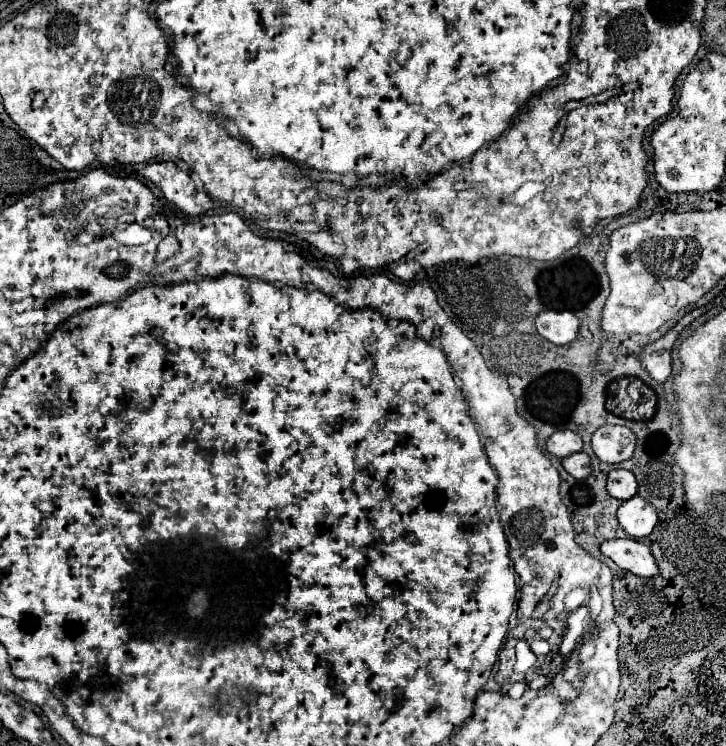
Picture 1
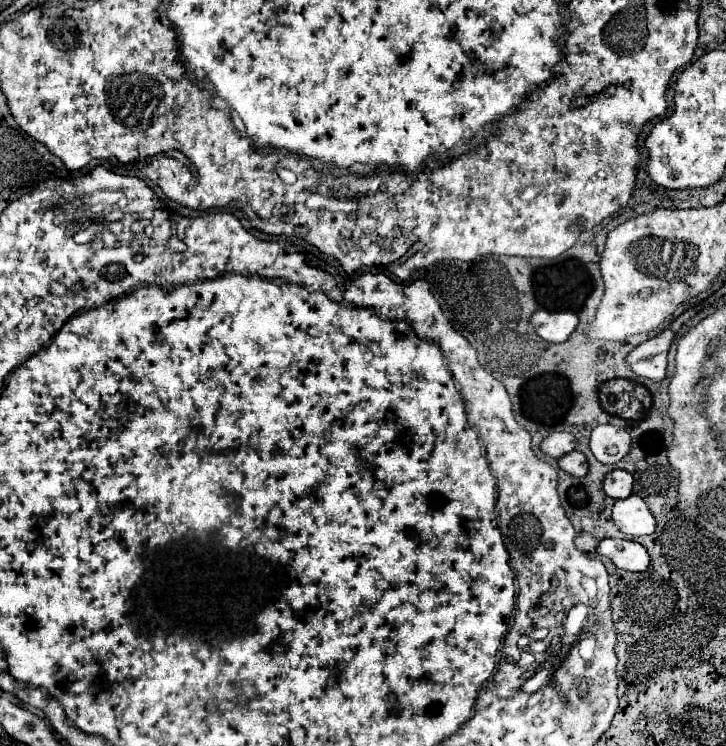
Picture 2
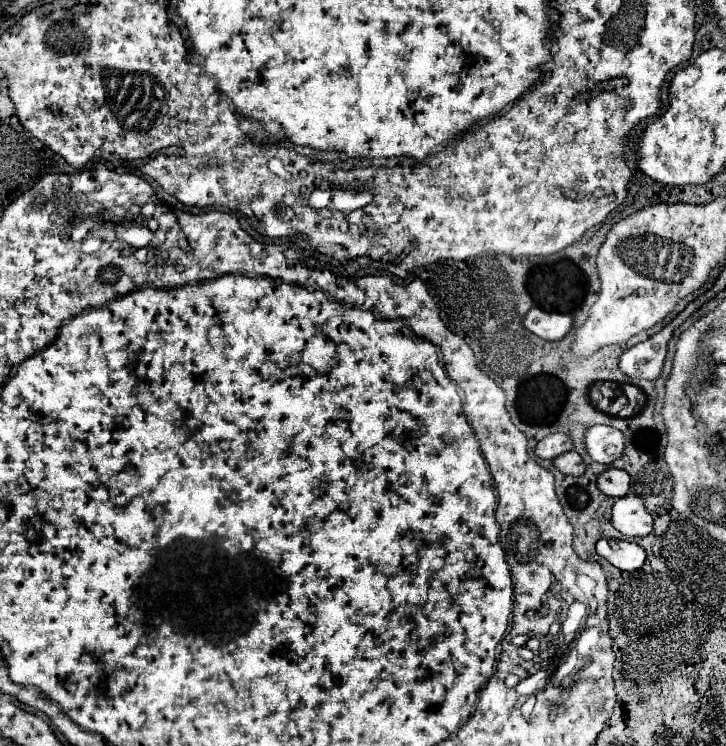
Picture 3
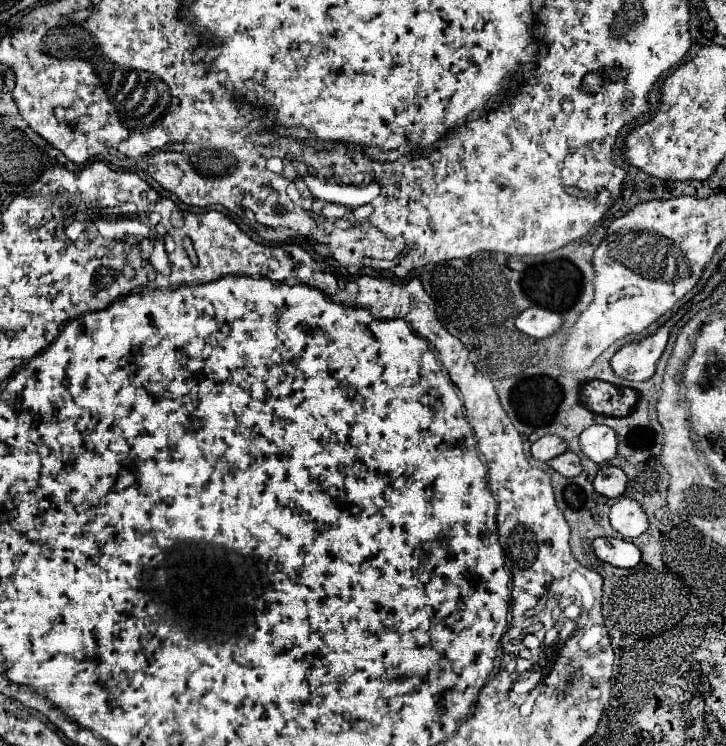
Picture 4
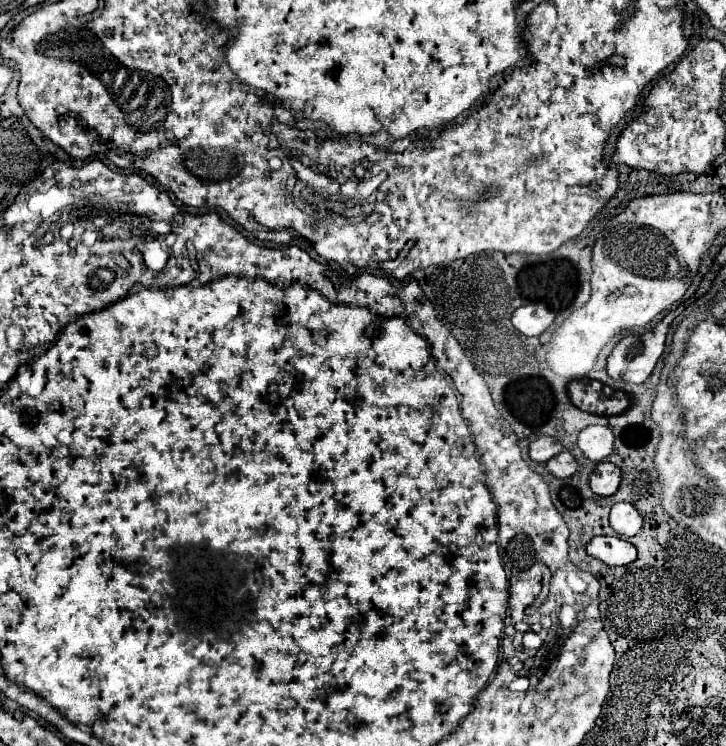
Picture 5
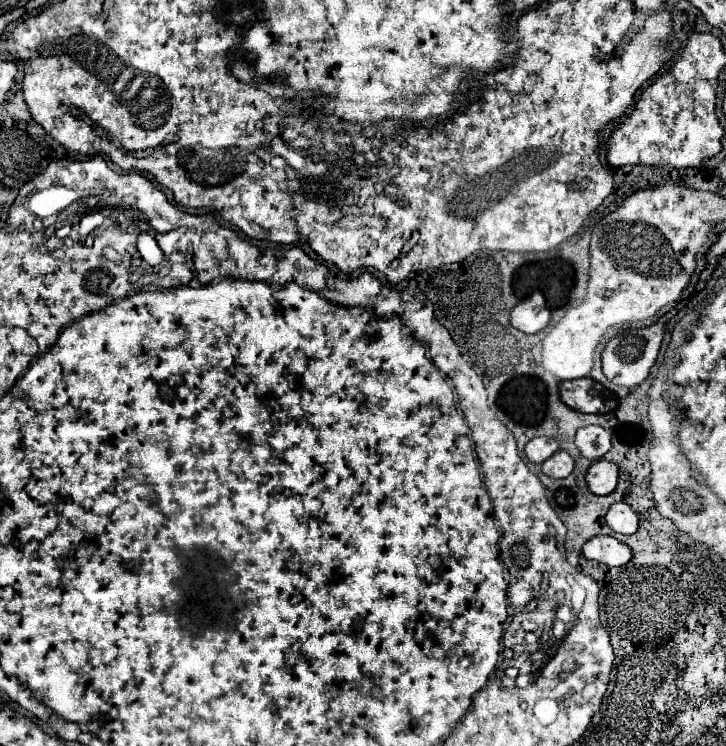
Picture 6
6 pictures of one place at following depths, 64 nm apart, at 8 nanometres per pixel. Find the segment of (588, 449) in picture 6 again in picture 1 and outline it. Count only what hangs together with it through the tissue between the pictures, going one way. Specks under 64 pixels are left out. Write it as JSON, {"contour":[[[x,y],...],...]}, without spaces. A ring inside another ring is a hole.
{"contour":[[[600,426],[592,436],[592,450],[602,462],[620,464],[632,458],[636,440],[636,434],[626,426]]]}

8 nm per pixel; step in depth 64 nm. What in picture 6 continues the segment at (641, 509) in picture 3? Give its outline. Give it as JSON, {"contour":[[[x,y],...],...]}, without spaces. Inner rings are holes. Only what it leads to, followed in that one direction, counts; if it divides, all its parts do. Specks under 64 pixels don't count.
{"contour":[[[626,502],[612,504],[606,514],[606,522],[618,534],[634,534],[638,530],[638,516]]]}

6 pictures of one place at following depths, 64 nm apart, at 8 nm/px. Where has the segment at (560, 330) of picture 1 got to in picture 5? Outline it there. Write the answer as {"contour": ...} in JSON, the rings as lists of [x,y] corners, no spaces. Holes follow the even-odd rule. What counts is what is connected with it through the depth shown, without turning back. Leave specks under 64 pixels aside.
{"contour":[[[540,302],[526,304],[512,314],[512,324],[524,336],[540,336],[554,324],[554,314]]]}

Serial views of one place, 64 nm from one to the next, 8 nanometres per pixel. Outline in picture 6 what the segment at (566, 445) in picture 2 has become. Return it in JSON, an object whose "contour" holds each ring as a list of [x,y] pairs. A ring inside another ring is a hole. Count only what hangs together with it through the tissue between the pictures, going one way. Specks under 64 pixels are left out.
{"contour":[[[544,436],[544,438],[530,440],[526,444],[526,450],[524,452],[526,452],[526,456],[528,456],[530,462],[544,462],[544,460],[548,460],[558,450],[560,450],[558,442],[552,440],[552,438],[548,438],[548,436]]]}

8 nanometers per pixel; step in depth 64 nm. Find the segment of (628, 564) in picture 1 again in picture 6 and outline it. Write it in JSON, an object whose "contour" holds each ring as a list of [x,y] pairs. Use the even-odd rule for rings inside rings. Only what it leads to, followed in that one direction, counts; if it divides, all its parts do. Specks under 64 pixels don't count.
{"contour":[[[594,536],[582,548],[584,556],[608,566],[624,566],[632,560],[632,550],[628,544],[614,536]]]}

